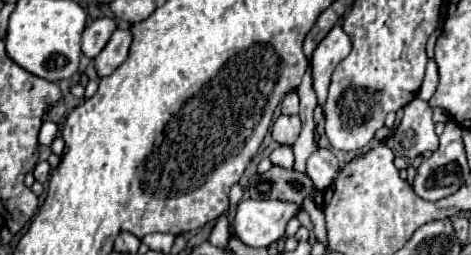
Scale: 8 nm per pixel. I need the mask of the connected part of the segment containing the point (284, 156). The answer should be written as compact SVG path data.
M283 145L283 147L275 149L275 151L271 153L271 161L273 161L275 165L281 165L283 169L293 169L293 151L291 151L291 147Z

